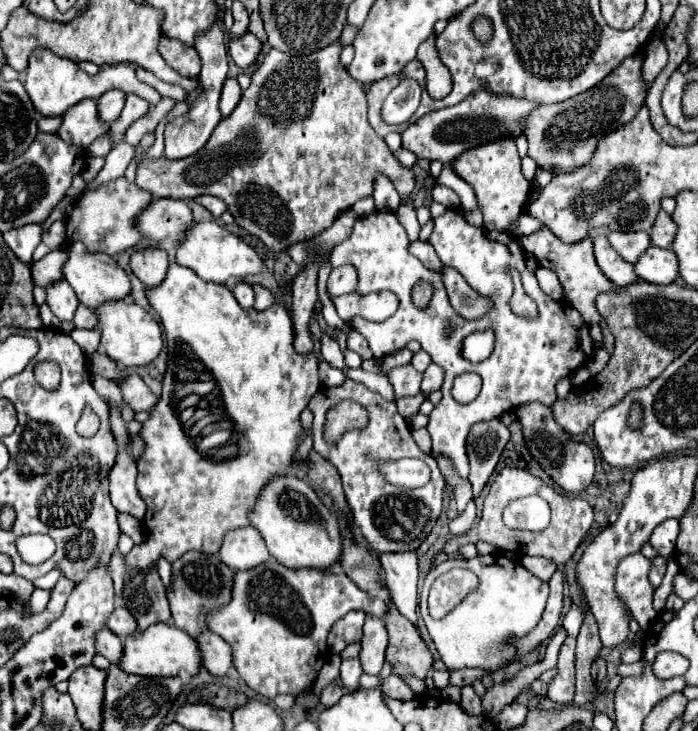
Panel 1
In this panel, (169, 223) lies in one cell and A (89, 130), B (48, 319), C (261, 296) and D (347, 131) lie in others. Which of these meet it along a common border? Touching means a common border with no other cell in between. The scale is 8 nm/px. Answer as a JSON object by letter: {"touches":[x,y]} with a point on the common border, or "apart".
{"A":"apart","B":"apart","C":"apart","D":{"touches":[171,197]}}

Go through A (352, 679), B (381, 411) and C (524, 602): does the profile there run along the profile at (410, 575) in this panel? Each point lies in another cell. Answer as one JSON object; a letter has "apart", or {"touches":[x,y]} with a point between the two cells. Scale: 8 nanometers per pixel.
{"A":"apart","B":{"touches":[396,551]},"C":{"touches":[418,601]}}

